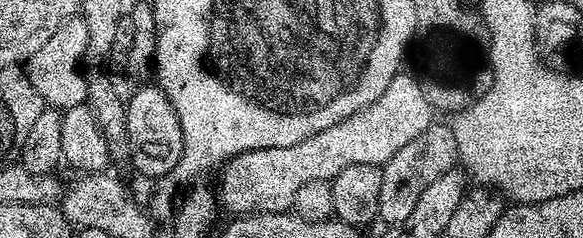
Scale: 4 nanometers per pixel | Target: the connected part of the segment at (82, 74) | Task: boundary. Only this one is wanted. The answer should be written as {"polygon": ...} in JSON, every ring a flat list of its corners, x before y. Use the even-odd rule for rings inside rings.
{"polygon":[[80,17,65,19,36,49,36,53,25,64,24,70,30,76,30,84,40,93,43,104,49,105,54,109,65,109,75,107,86,102,86,71,84,70,84,60,88,49,88,27],[83,63,83,67,82,67]]}

